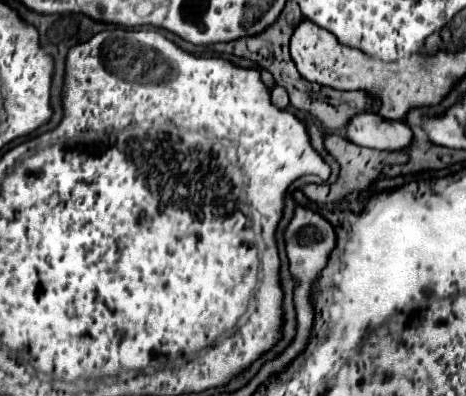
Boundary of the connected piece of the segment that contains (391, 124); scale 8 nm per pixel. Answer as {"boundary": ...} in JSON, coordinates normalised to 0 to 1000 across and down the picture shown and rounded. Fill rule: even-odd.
{"boundary":[[[803,283],[764,288],[738,333],[751,359],[807,379],[863,379],[884,348],[880,323],[863,303],[828,303]]]}

